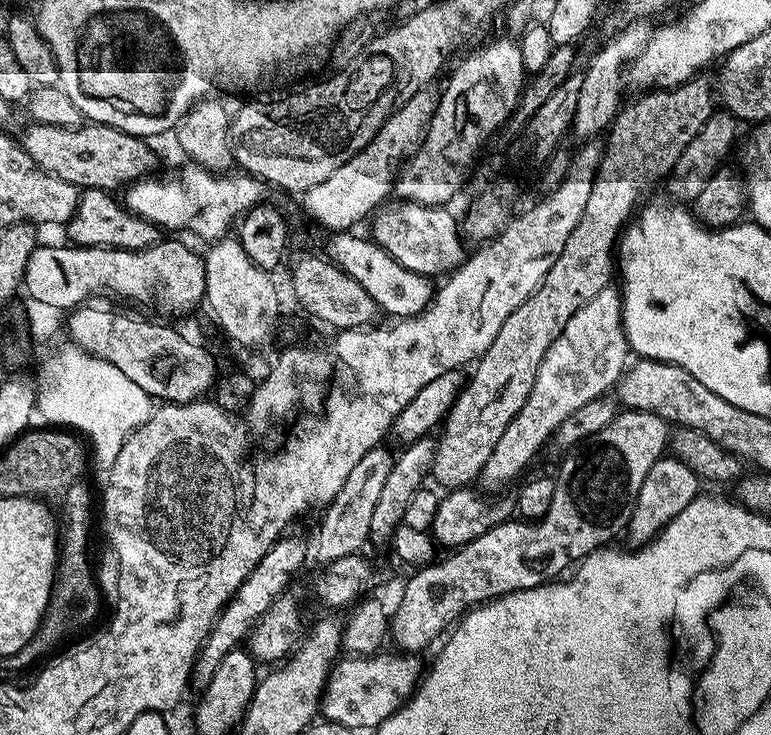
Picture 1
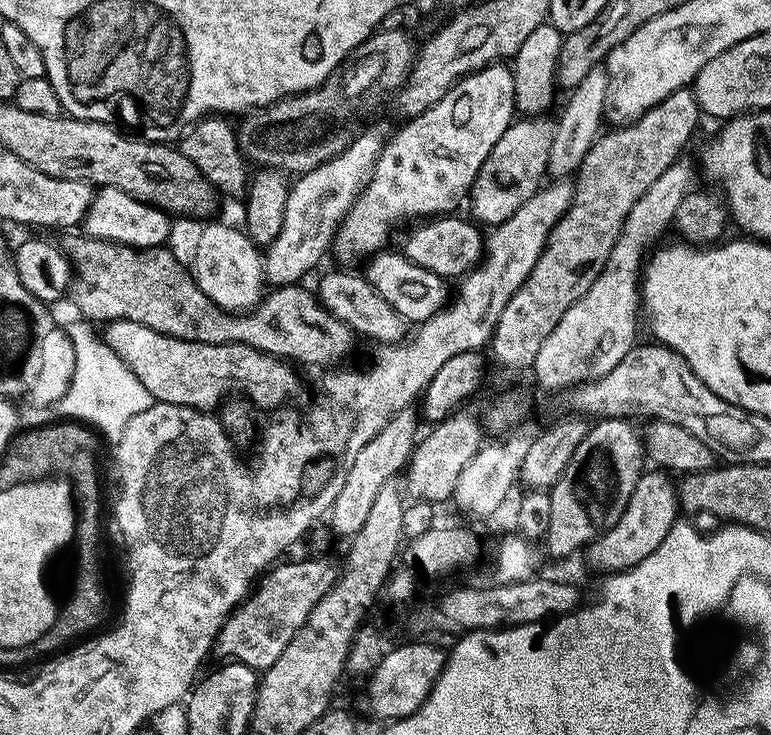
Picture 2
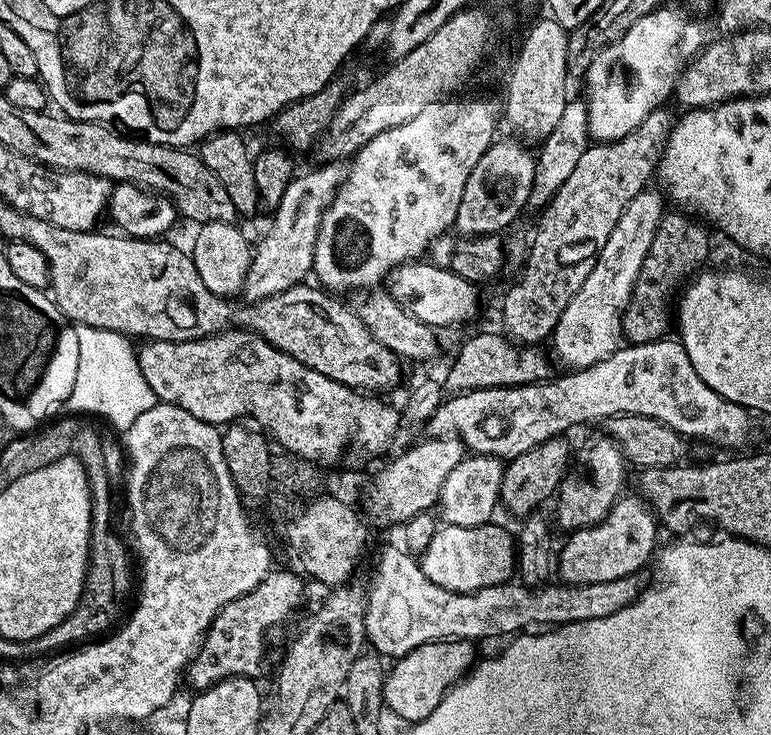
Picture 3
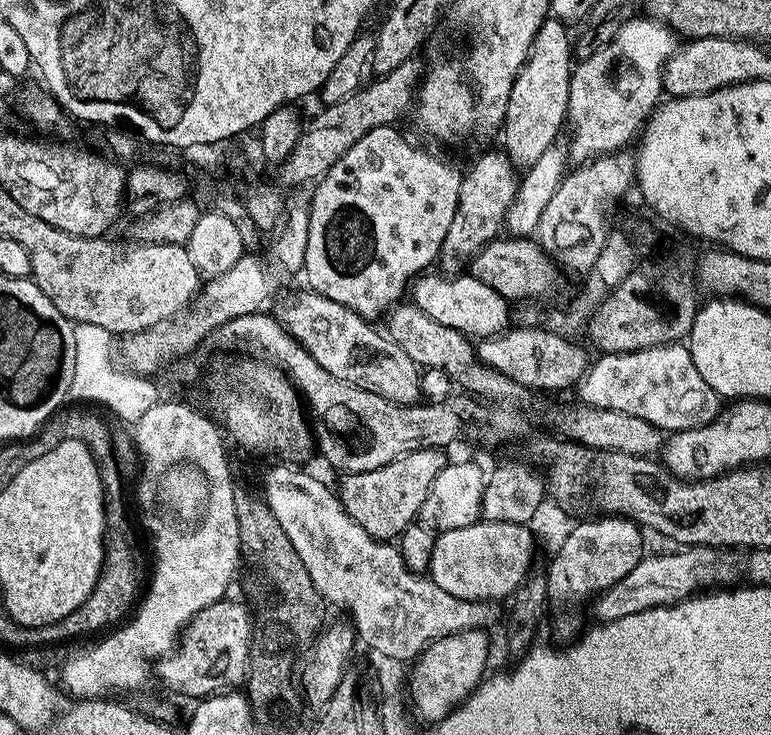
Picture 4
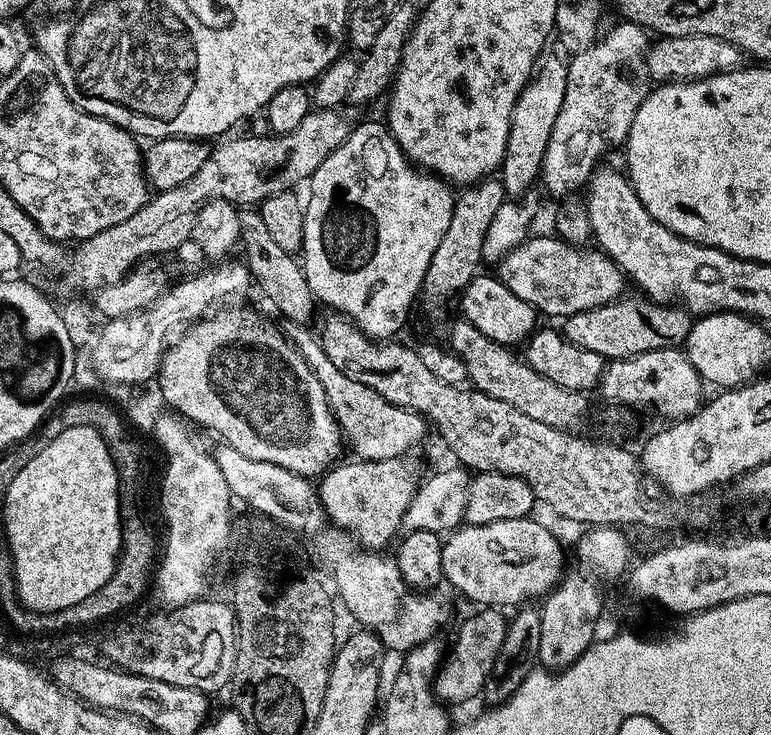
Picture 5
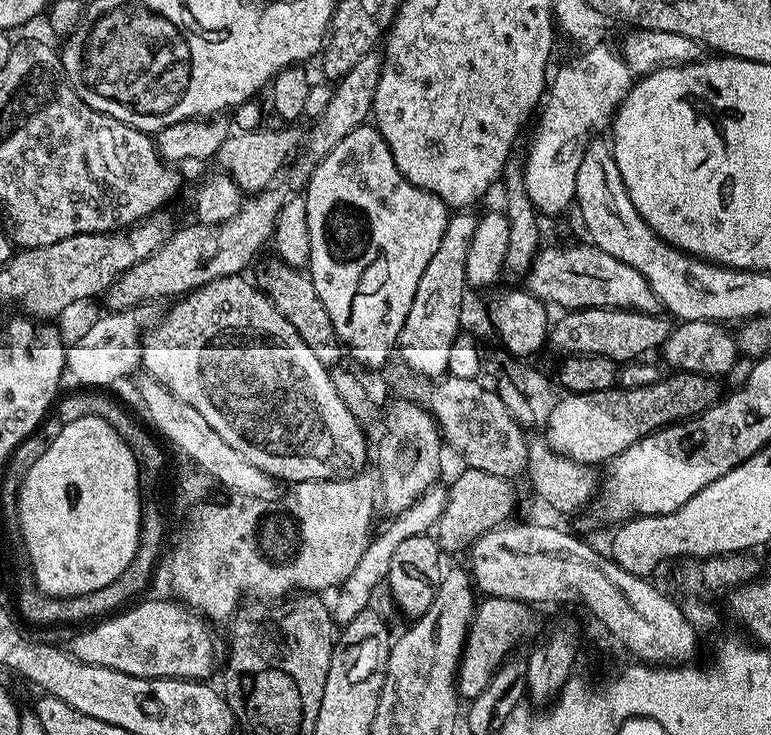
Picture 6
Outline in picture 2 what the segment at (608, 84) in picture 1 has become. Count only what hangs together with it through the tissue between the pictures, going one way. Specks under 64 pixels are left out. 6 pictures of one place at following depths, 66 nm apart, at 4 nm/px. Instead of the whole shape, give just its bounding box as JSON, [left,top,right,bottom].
[547,67,608,178]

